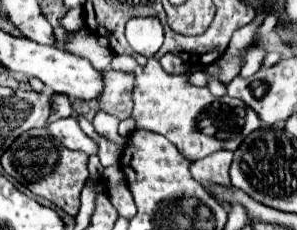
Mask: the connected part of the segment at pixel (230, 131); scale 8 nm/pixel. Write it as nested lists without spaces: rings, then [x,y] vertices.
[[[115,55],[109,69],[125,71],[135,77],[133,119],[137,127],[167,137],[191,161],[219,149],[235,151],[251,131],[259,129],[259,117],[241,99],[215,97],[207,87],[191,85],[189,75],[199,71],[197,67],[191,67],[181,75],[171,75],[163,71],[157,59],[149,59],[147,65],[141,67],[131,55]]]

